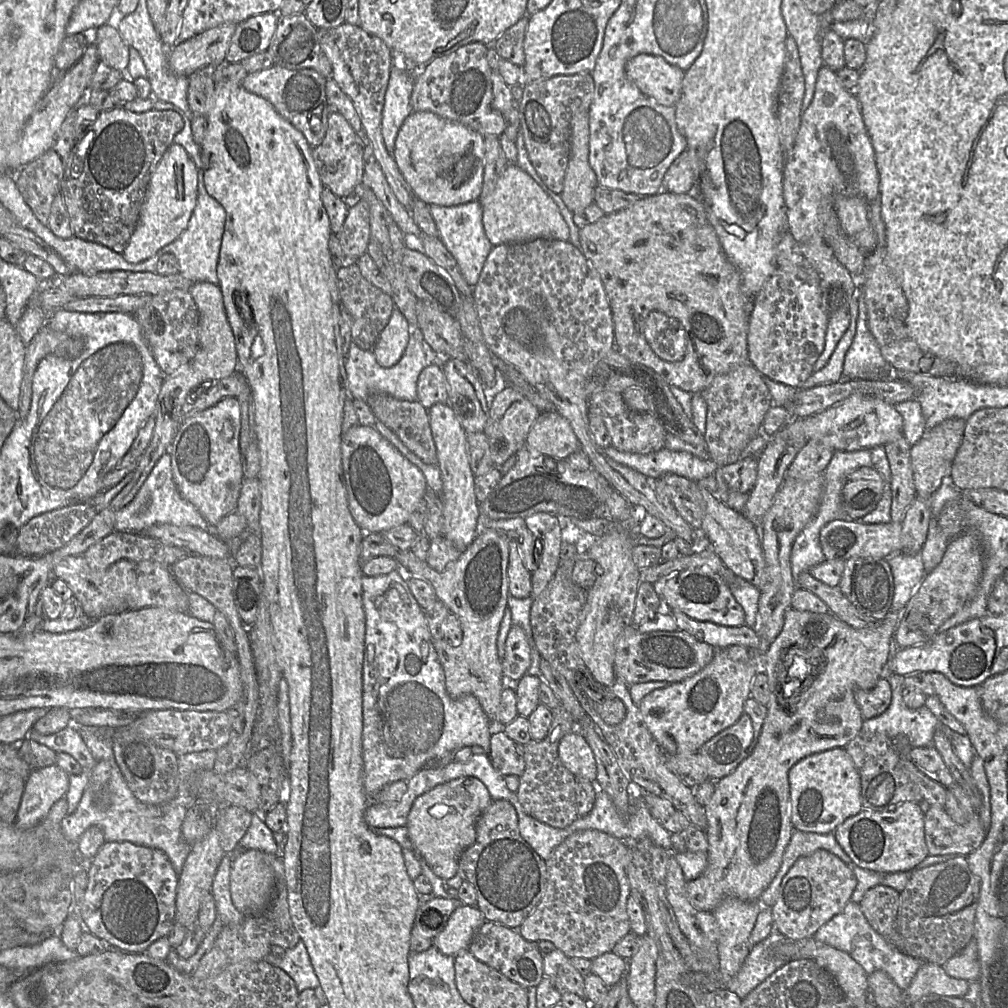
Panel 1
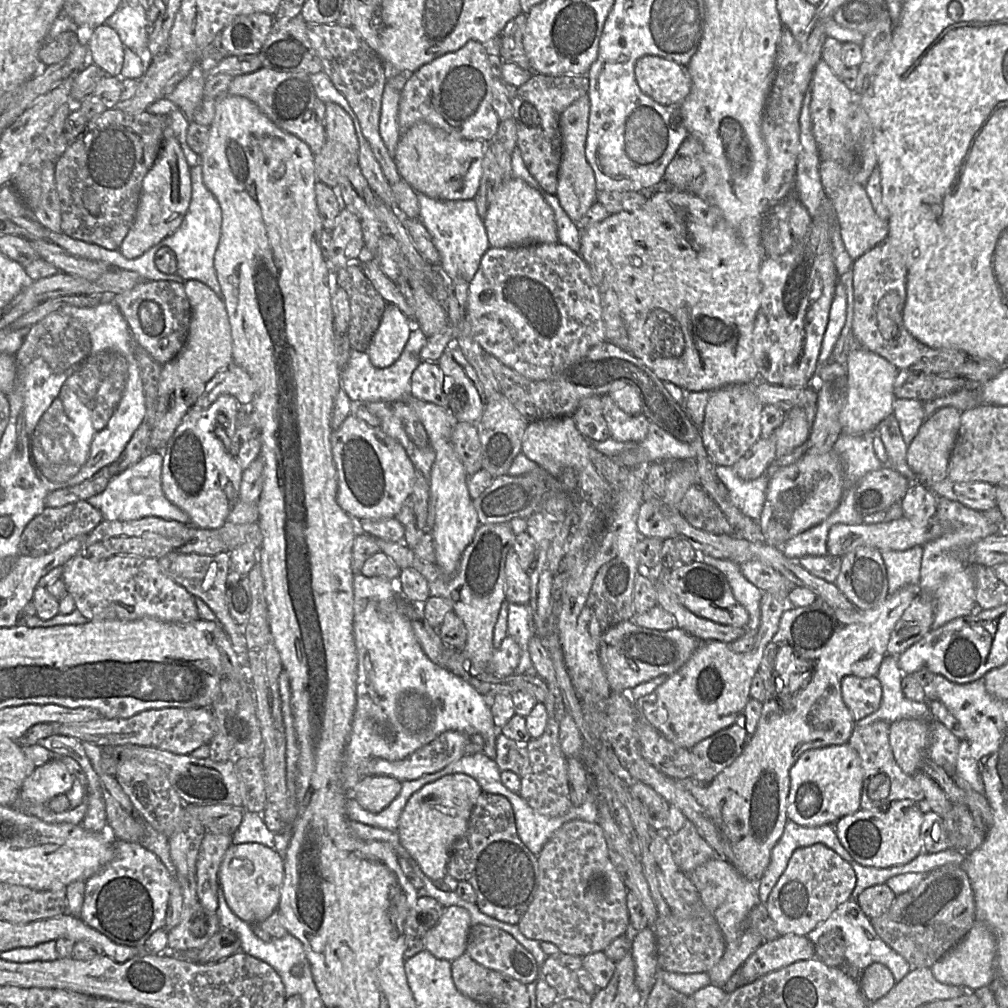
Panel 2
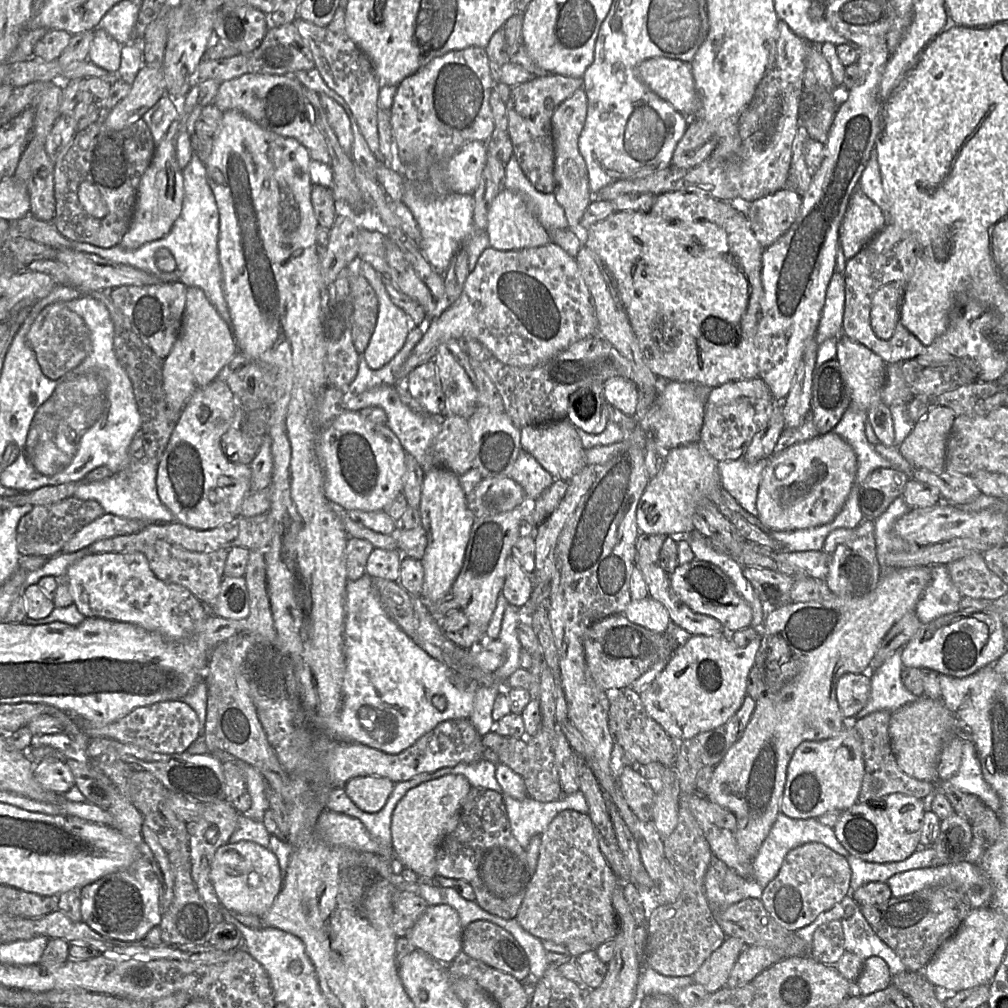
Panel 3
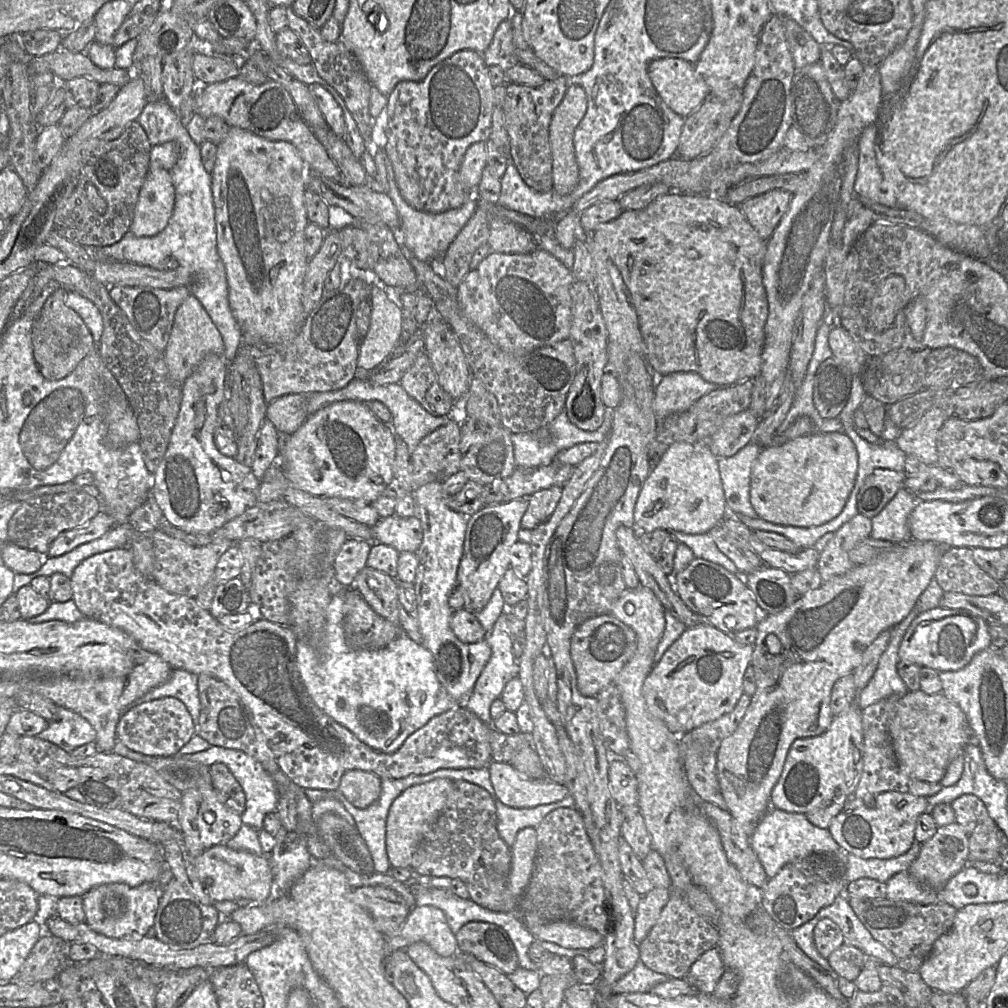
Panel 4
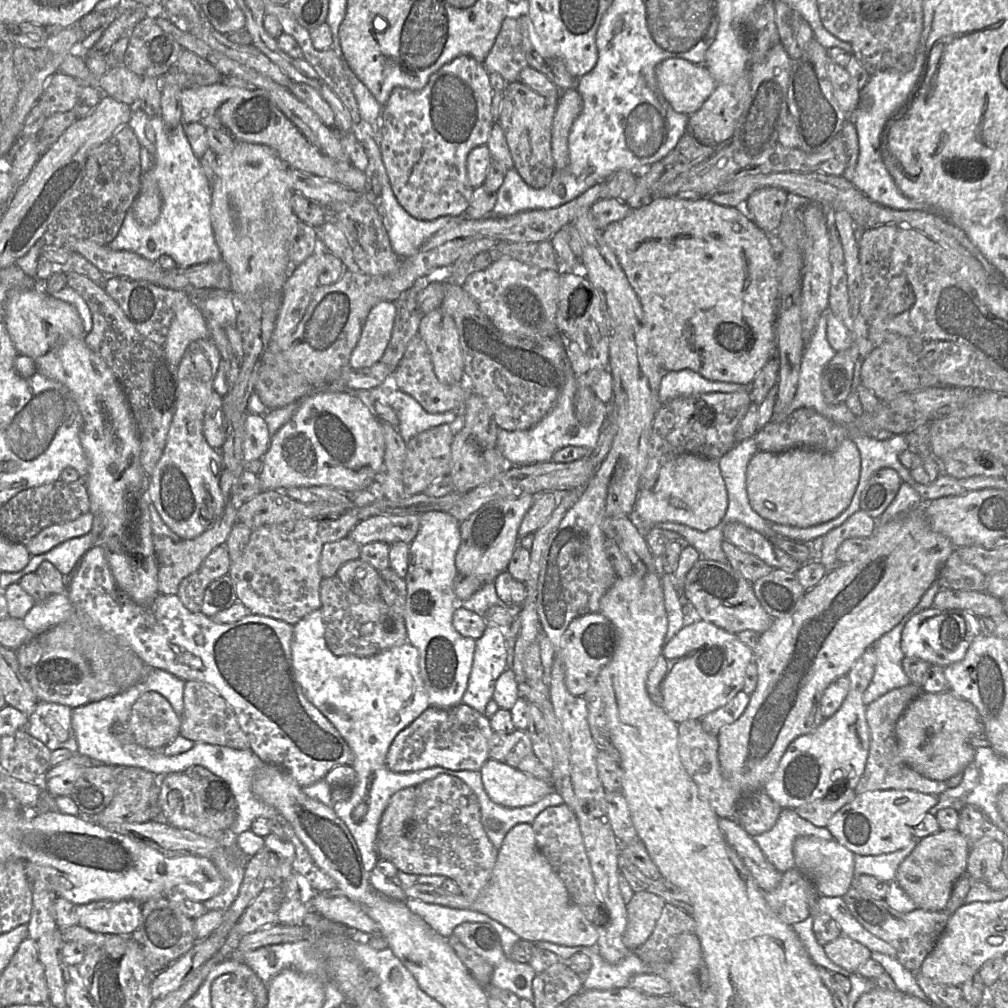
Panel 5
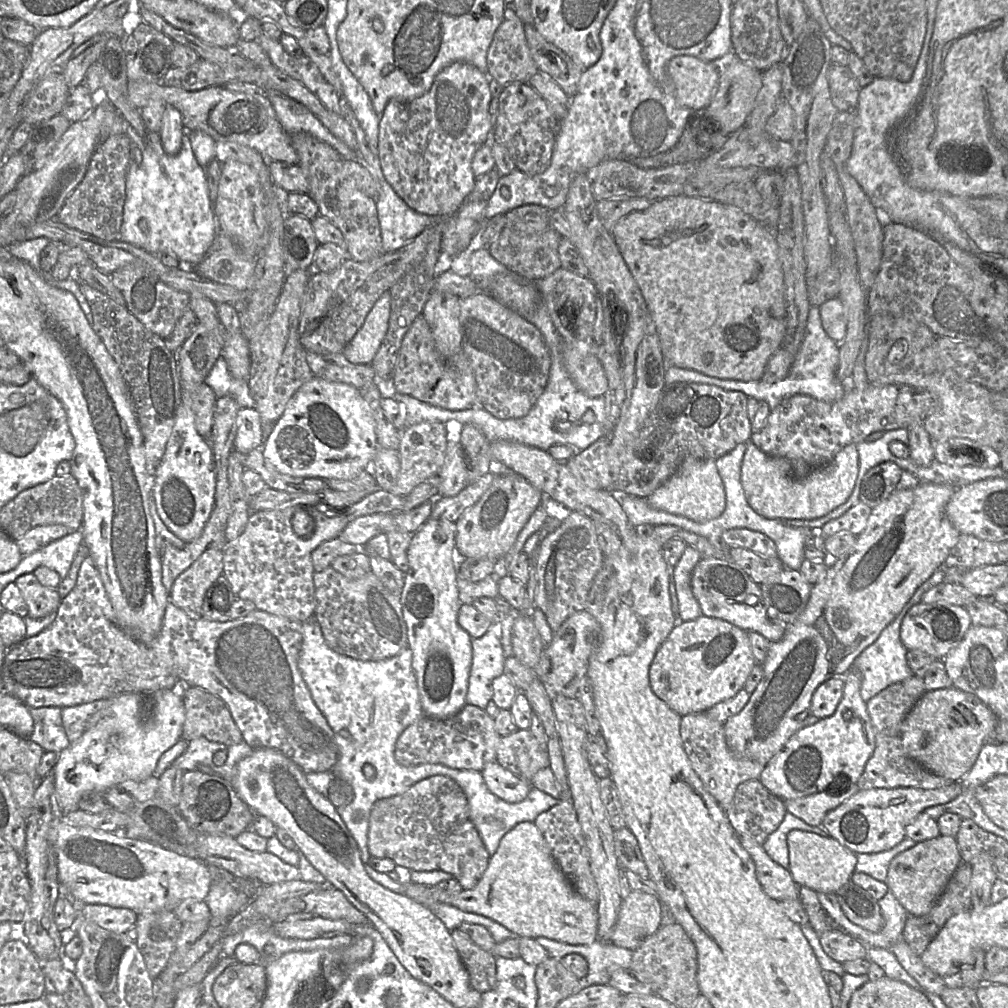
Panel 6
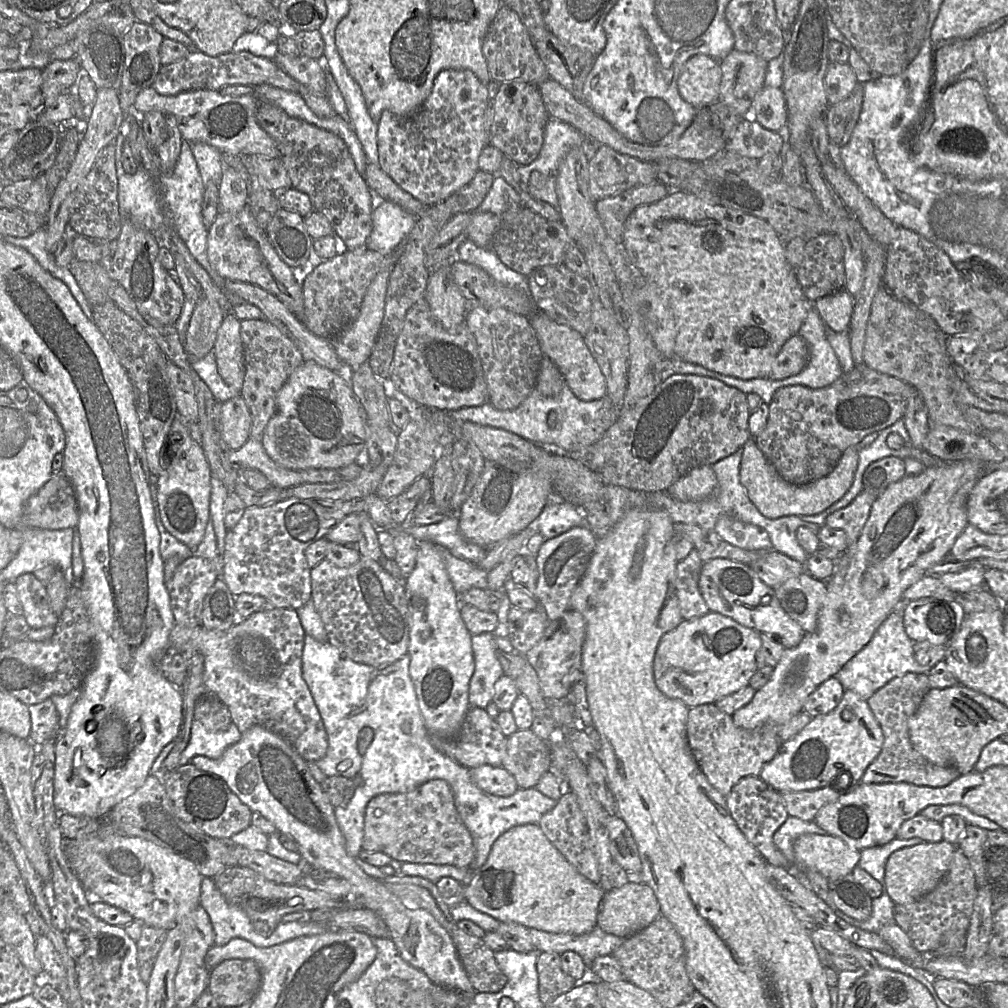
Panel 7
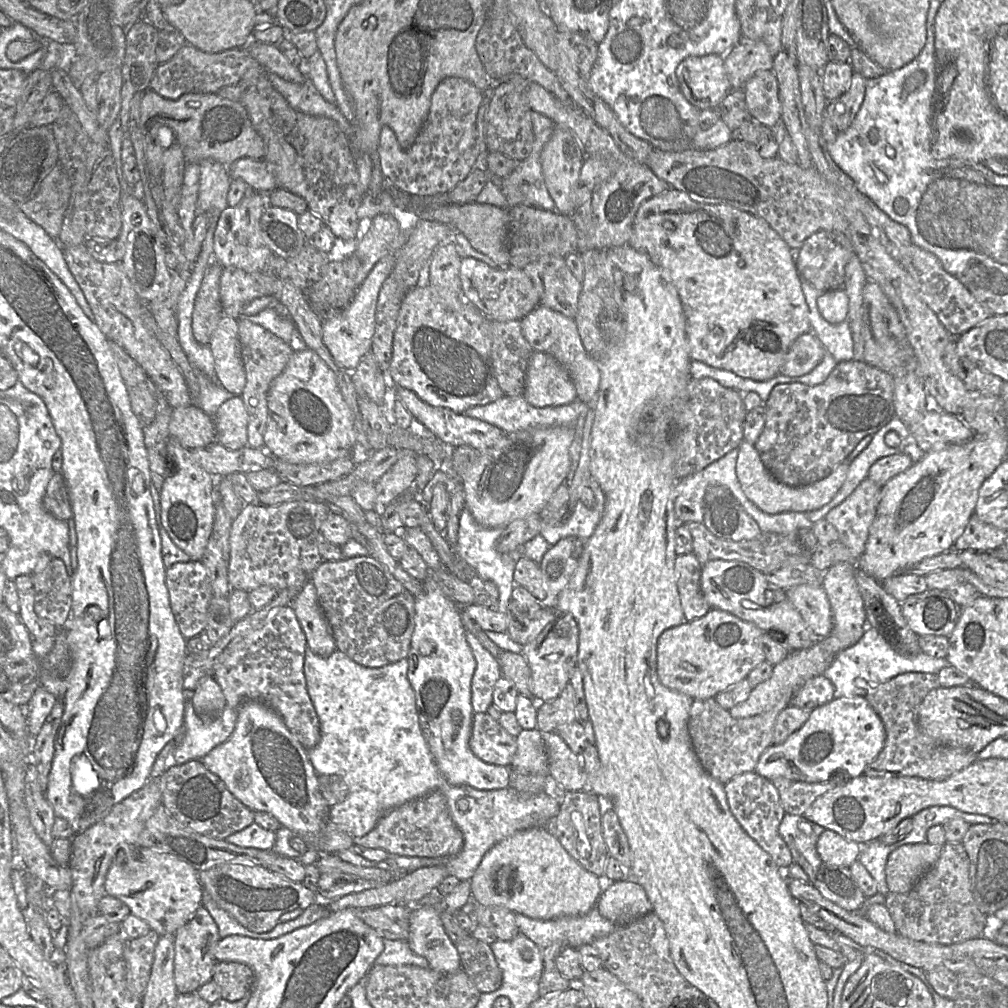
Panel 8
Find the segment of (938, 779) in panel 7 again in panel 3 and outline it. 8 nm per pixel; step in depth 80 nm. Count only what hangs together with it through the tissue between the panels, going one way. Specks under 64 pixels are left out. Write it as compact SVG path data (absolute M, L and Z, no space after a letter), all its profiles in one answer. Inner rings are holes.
M886 710L872 712L852 722L862 742L863 757L865 762L865 774L862 782L858 801L870 803L870 806L879 806L879 800L883 800L892 793L902 793L918 799L924 799L938 788L938 784L923 781L905 774L898 766L892 750L889 736L889 722L891 713Z

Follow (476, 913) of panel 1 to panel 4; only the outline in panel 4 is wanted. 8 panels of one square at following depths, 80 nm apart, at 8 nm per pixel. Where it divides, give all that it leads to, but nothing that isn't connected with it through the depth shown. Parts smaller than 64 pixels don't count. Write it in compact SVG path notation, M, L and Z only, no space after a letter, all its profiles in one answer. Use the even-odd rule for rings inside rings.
M416 906L409 912L401 930L386 939L388 953L405 949L415 942L427 943L442 957L459 952L455 934L449 927L445 913L434 906Z

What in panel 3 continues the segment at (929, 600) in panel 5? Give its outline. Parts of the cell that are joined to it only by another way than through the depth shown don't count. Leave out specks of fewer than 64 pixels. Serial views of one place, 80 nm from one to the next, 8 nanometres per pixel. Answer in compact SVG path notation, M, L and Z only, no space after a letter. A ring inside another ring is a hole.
M898 649L871 674L870 695L856 719L880 710L893 713L918 699L917 696L906 689L901 680L902 662L900 657L902 650Z

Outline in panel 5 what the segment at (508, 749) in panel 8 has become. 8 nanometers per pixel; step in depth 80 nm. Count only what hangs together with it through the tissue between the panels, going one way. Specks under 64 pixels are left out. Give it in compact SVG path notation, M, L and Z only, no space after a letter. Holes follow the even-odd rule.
M465 704L452 708L429 707L411 725L402 730L391 744L386 757L389 770L397 773L419 771L435 766L450 770L479 771L490 758L490 740L494 731L490 719Z

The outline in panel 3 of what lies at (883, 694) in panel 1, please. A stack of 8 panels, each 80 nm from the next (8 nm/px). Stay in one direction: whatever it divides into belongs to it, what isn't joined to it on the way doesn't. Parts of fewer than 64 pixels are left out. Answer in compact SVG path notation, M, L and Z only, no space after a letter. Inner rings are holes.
M846 673L838 680L836 698L843 716L856 720L858 713L866 705L871 690L869 674Z

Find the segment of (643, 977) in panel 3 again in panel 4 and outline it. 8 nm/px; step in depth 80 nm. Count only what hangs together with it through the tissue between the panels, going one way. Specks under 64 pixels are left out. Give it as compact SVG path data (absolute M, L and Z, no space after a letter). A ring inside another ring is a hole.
M638 961L635 967L620 978L614 985L611 986L611 994L619 993L648 993L656 985L666 982L670 979L681 979L681 978L670 978L669 976L654 972L647 968L642 962Z

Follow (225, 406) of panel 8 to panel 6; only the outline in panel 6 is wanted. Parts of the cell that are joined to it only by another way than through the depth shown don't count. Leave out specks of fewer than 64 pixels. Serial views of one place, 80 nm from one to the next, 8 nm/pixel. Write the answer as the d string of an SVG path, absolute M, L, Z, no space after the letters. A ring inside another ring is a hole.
M240 407L236 424L234 448L238 452L245 455L263 446L263 423L260 414L254 408Z

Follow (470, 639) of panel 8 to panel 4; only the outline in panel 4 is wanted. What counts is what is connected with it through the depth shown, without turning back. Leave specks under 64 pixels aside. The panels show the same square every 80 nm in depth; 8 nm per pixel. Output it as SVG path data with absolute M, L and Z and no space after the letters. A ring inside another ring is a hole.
M503 612L495 622L492 630L484 639L491 648L491 657L479 675L472 692L462 702L462 705L473 712L482 722L492 726L490 706L492 702L499 699L506 683L518 675L518 660L513 653L513 637L509 633Z

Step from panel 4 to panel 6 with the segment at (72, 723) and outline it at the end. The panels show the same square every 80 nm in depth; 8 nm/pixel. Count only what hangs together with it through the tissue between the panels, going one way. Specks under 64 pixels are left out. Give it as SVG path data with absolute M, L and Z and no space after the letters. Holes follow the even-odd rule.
M55 706L30 707L33 731L30 739L46 751L59 753L70 745L62 723L62 709Z

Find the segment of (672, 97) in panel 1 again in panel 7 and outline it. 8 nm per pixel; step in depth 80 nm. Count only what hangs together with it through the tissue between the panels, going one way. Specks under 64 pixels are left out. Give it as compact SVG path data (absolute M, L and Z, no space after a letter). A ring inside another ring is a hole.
M694 55L681 69L677 81L681 97L696 109L719 101L722 78L720 61L705 55Z

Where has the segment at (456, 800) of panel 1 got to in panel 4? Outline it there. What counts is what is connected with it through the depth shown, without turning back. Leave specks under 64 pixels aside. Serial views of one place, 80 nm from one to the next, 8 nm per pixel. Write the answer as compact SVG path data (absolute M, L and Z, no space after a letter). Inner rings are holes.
M437 778L405 789L392 803L386 820L386 852L391 867L411 870L412 856L433 829L445 807L453 780Z

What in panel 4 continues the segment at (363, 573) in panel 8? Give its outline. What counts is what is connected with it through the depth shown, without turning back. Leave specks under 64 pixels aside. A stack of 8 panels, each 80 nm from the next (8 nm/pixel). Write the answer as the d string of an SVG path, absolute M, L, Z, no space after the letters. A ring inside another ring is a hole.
M351 588L344 592L343 629L346 643L357 650L383 648L404 634L397 625L377 614L364 598Z

